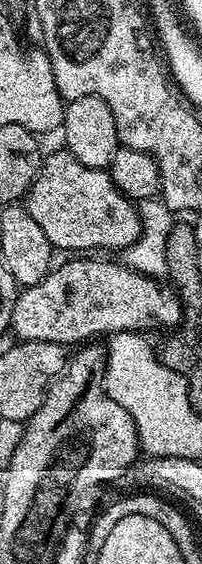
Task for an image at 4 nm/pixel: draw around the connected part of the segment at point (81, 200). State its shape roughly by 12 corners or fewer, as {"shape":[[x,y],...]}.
{"shape":[[65,148],[24,205],[58,252],[122,252],[139,207]]}

